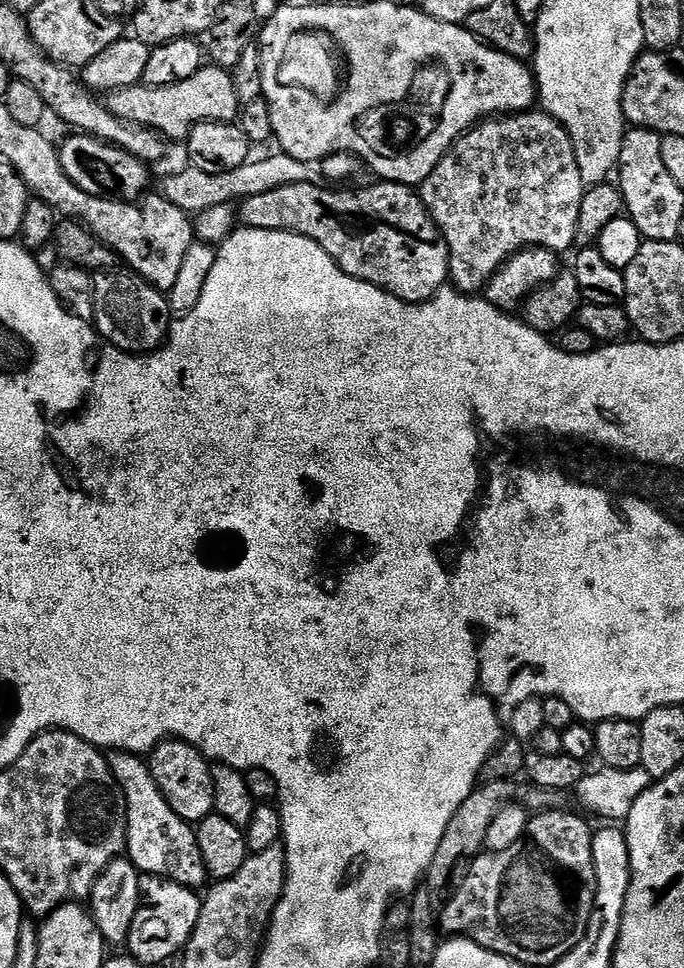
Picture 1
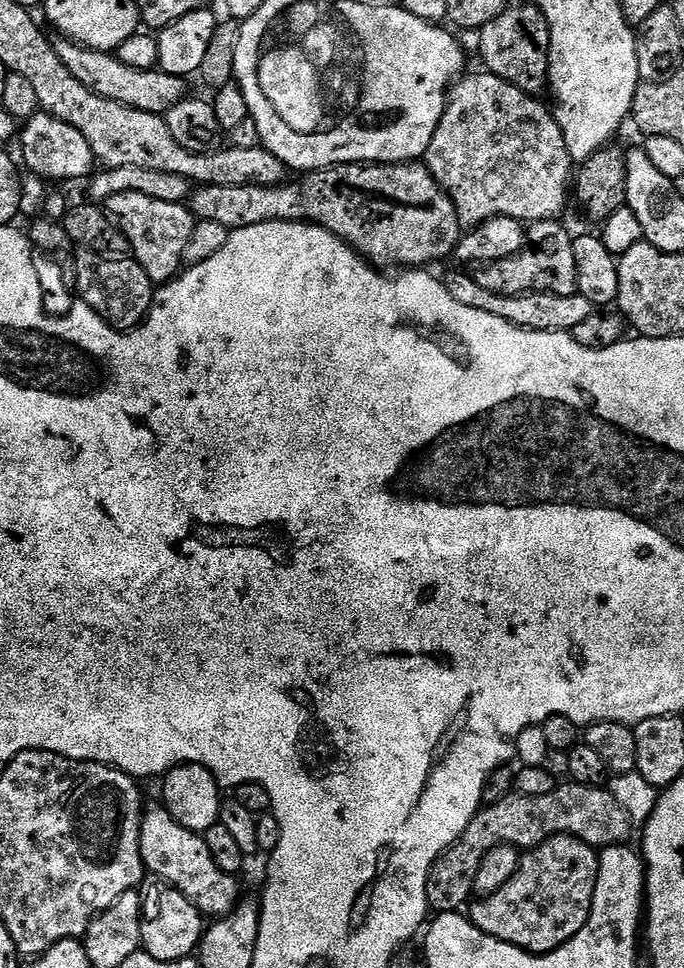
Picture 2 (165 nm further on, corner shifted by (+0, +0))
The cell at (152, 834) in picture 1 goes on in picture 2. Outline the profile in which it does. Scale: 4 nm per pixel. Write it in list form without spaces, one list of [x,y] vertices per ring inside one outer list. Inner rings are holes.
[[[163,803],[145,807],[140,831],[140,849],[145,869],[152,872],[163,883],[177,888],[205,917],[219,918],[236,909],[242,893],[236,885],[237,877],[223,873],[215,865],[210,850],[199,832],[186,830],[186,826],[178,826],[174,818],[165,810]]]

